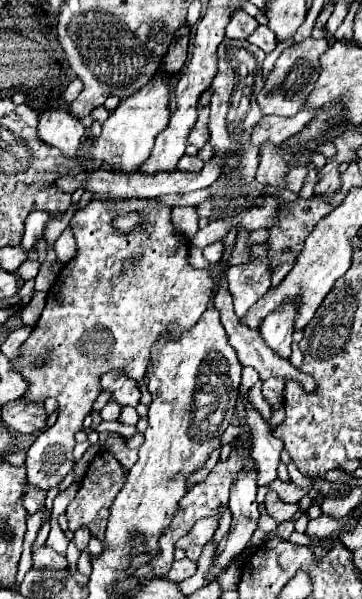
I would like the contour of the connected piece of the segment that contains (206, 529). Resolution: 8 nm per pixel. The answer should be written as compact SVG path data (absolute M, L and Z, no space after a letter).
M198 520L196 526L192 528L192 532L190 532L188 536L180 538L180 540L174 544L174 548L182 548L182 550L186 550L186 548L192 546L192 544L204 546L204 544L214 536L216 528L218 528L218 522L216 522L216 520Z

